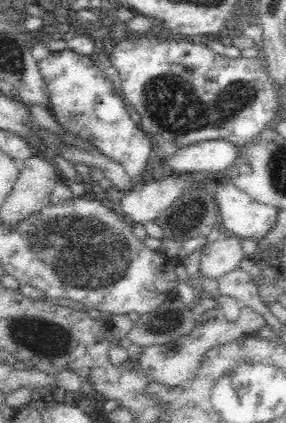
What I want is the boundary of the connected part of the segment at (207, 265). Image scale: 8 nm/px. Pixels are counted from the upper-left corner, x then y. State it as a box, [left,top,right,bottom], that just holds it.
[199,236,243,280]

